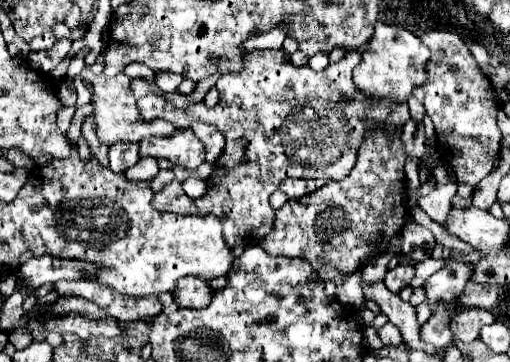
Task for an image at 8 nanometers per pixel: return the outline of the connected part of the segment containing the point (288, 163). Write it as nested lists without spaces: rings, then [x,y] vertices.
[[[282,49],[248,52],[242,72],[218,80],[222,100],[216,108],[188,106],[182,110],[178,124],[190,126],[192,120],[212,124],[224,134],[226,146],[206,180],[208,192],[204,196],[189,198],[182,184],[174,179],[152,198],[152,206],[158,212],[182,216],[214,213],[222,220],[224,240],[230,248],[258,246],[274,224],[276,212],[268,198],[278,190],[282,180],[342,180],[354,168],[358,146],[366,132],[366,120],[371,120],[373,125],[382,124],[382,128],[392,134],[410,118],[407,103],[398,102],[392,106],[391,99],[369,98],[357,88],[352,72],[362,60],[359,52],[346,52],[342,60],[318,72],[308,65],[295,68],[285,56]]]

